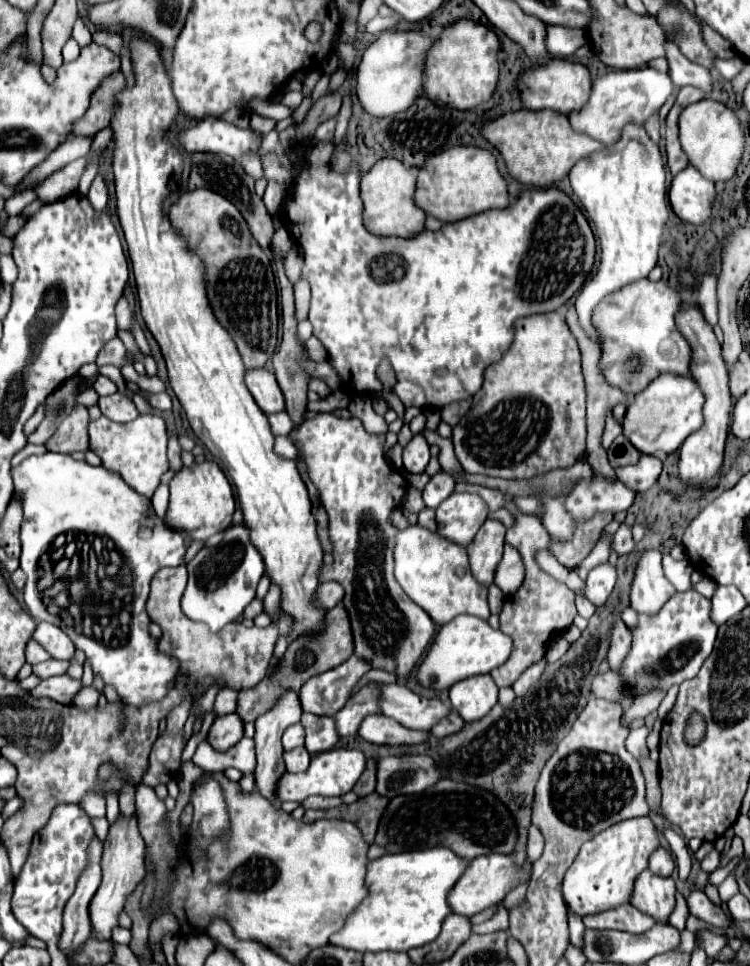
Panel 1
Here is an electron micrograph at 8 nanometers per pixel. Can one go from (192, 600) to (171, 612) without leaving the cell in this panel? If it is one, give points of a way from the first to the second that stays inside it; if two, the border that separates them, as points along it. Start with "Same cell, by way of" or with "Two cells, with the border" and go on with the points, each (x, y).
Two cells, with the border (186, 565), (188, 584), (181, 600), (183, 612), (193, 622), (204, 624), (212, 633), (219, 633), (227, 624), (235, 623)

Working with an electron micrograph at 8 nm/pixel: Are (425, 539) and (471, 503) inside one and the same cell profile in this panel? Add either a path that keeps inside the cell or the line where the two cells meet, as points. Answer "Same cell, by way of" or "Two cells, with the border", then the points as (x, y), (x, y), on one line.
Two cells, with the border (436, 531), (439, 534), (441, 534), (441, 536), (446, 536), (447, 538), (450, 538), (453, 542), (456, 542), (457, 544), (466, 547)

